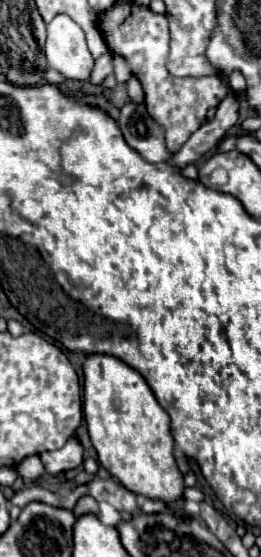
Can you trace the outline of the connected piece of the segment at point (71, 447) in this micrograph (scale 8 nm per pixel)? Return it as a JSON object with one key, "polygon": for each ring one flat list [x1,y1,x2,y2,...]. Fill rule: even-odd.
{"polygon":[[70,437,62,449,46,451,46,453,40,455,40,459,42,459,46,471,56,475,56,473,62,473,62,471,78,467,82,463,82,455,84,455,84,447,82,447,80,439]]}

